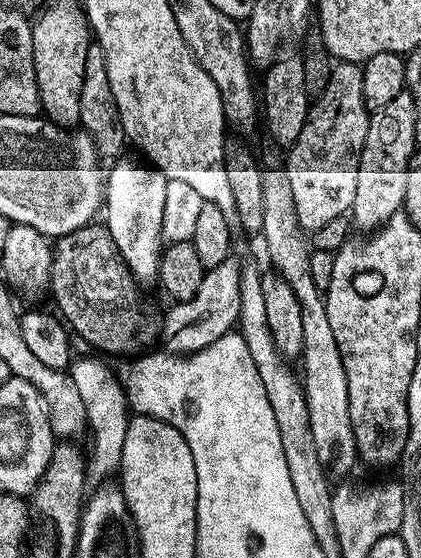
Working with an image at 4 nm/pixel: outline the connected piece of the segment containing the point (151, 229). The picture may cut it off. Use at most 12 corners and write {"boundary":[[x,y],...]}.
{"boundary":[[125,154],[102,220],[124,267],[157,279],[169,179]]}

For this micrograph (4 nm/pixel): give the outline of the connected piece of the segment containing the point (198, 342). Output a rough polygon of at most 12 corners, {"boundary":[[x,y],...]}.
{"boundary":[[239,267],[209,269],[162,320],[163,347],[192,355],[239,321]]}

